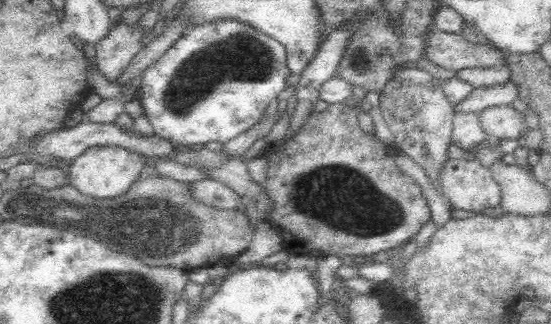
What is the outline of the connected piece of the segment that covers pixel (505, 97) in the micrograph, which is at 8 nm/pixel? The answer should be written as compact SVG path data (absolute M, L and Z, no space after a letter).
M508 80L490 86L471 87L471 92L461 105L454 106L458 110L480 110L485 108L508 106L519 98L521 86L518 81Z

